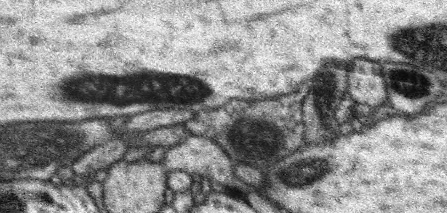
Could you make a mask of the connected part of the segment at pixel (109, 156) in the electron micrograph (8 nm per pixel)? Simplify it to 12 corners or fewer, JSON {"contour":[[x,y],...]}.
{"contour":[[115,138],[72,162],[74,177],[121,161],[129,145]]}

